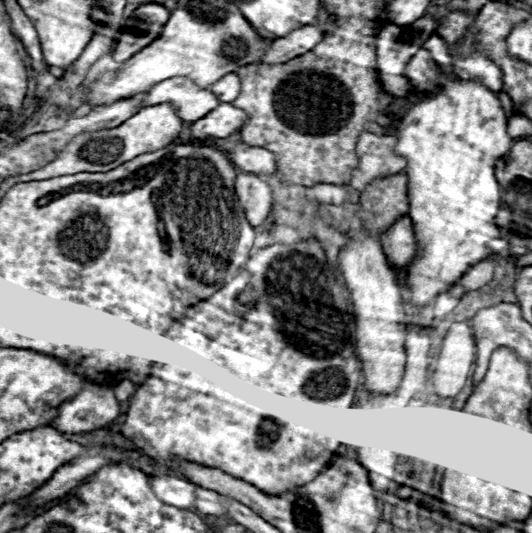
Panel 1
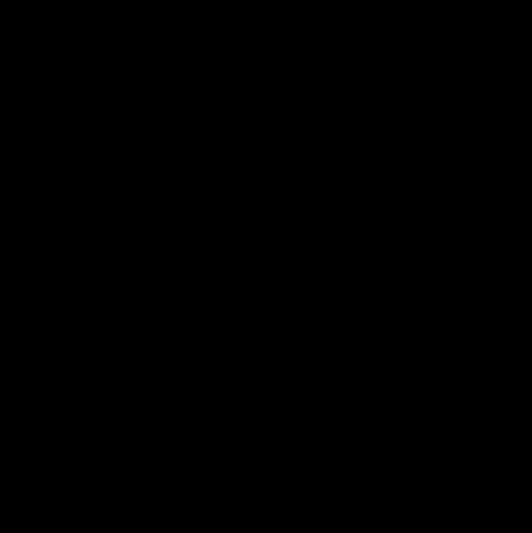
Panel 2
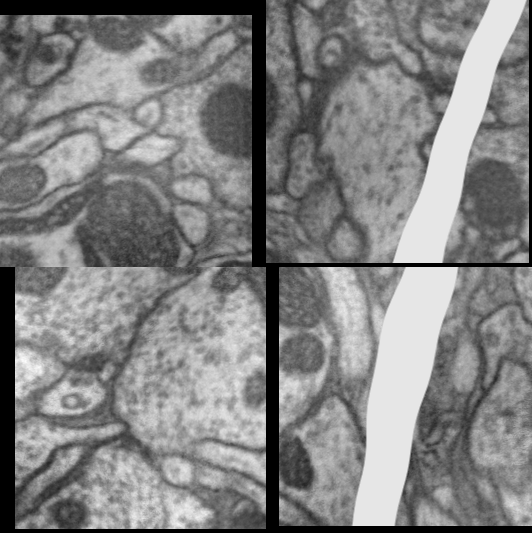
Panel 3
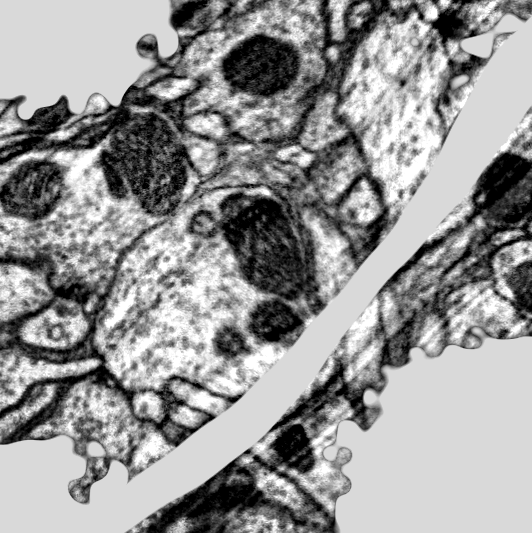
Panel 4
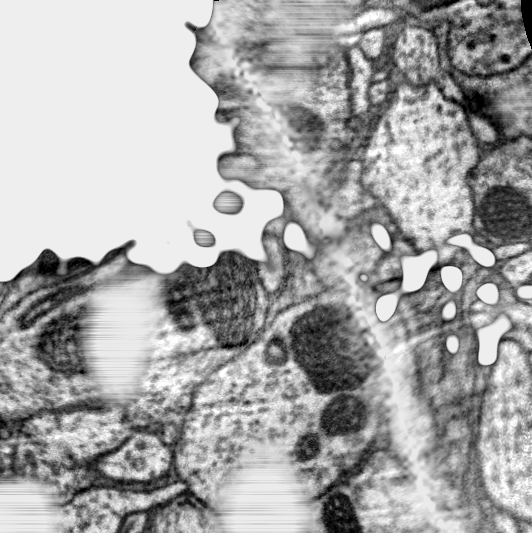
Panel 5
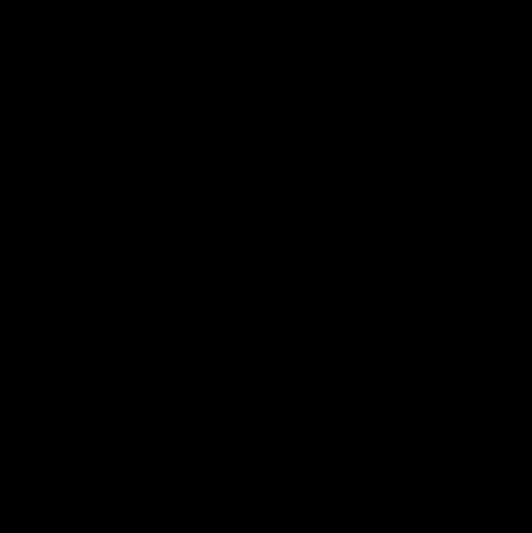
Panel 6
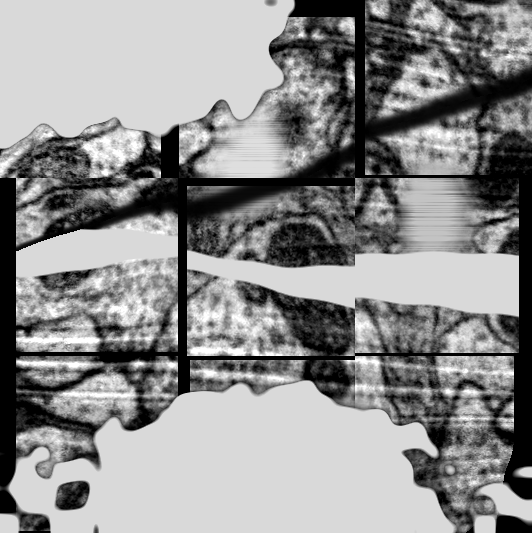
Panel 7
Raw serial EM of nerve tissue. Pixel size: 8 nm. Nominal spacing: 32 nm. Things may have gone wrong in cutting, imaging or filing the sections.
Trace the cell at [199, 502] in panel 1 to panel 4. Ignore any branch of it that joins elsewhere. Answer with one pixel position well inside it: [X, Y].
[184, 416]

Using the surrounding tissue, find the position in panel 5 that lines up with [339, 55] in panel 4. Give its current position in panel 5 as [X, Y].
[364, 127]

